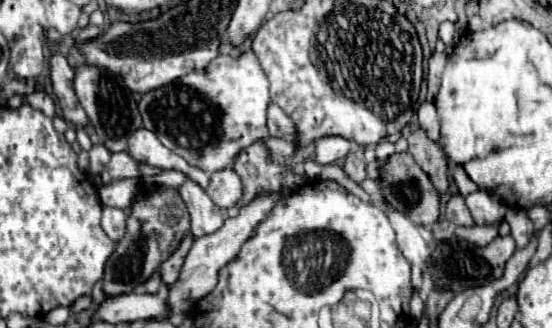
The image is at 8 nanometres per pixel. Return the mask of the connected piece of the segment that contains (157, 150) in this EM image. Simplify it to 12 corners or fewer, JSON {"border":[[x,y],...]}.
{"border":[[137,129],[127,153],[151,167],[175,169],[199,183],[207,173],[171,153],[155,133]]}

